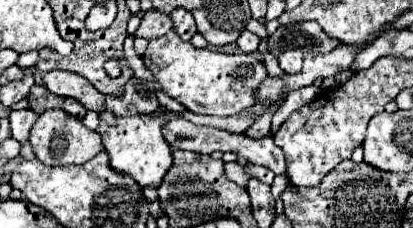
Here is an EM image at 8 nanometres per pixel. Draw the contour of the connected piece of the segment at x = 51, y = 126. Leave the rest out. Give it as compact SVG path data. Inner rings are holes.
M49 109L43 115L39 115L37 123L31 129L31 139L29 141L31 141L31 147L35 151L35 157L43 165L49 165L49 167L59 167L59 165L69 165L69 163L83 165L89 159L93 159L97 153L103 151L103 143L101 143L99 133L89 131L81 123L81 119L71 117L61 109Z

